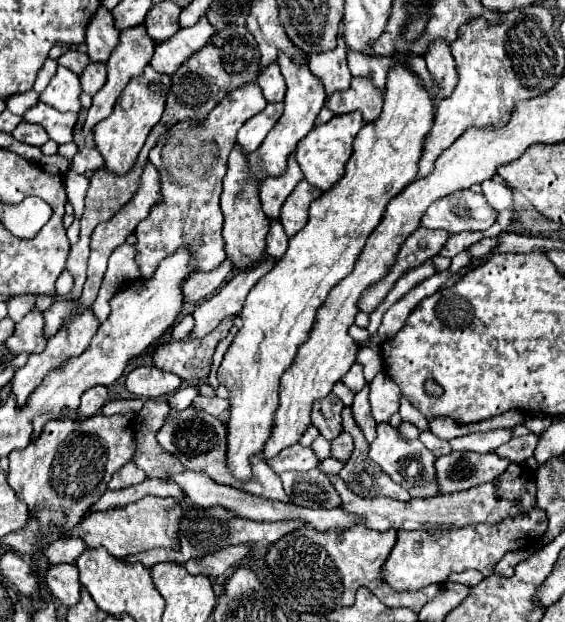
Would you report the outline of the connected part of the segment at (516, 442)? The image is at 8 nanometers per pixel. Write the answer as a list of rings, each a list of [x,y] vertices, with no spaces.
[[[529,432],[527,436],[521,436],[521,438],[511,438],[509,442],[505,442],[503,446],[497,448],[497,454],[501,458],[509,458],[511,462],[515,464],[521,464],[525,462],[529,456],[533,456],[533,450],[539,442],[539,436],[541,434],[535,434],[535,432]]]

